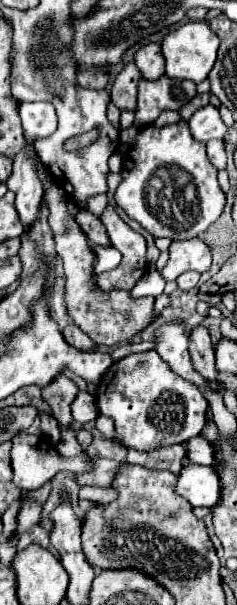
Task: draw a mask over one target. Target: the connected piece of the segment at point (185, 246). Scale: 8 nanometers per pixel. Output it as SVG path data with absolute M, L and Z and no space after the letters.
M174 240L170 246L170 258L168 264L160 270L164 280L176 280L182 272L196 270L196 272L206 272L212 264L212 254L210 248L200 240Z

